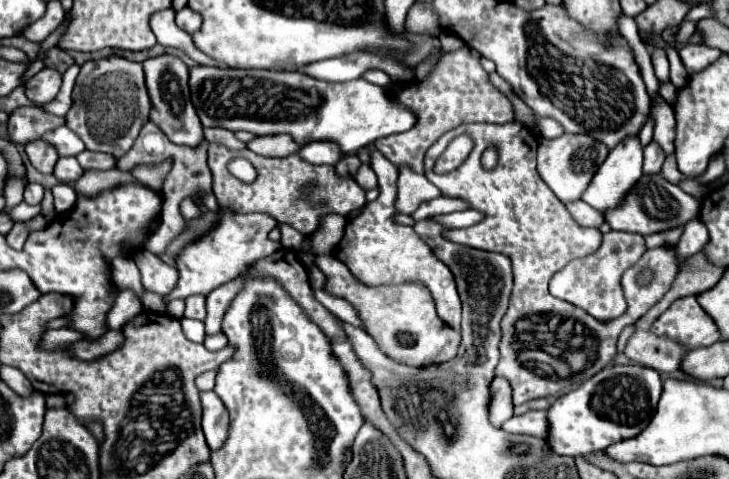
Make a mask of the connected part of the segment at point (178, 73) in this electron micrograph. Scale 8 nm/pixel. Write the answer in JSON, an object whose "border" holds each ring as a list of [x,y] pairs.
{"border":[[[170,54],[148,58],[144,62],[146,86],[150,92],[150,100],[152,100],[150,120],[162,128],[162,132],[170,138],[170,142],[186,144],[186,146],[198,146],[204,136],[202,136],[202,124],[198,120],[198,114],[190,102],[188,70],[190,68],[178,56],[170,56]]]}

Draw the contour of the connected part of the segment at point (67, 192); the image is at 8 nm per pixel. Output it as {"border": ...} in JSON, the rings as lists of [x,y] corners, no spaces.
{"border":[[[56,184],[52,188],[52,196],[54,196],[54,206],[58,214],[70,210],[74,204],[74,188],[68,184]]]}

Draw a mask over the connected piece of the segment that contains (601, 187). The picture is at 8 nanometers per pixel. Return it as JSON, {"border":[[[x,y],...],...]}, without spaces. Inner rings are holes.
{"border":[[[638,138],[634,140],[624,140],[622,144],[618,144],[614,150],[610,150],[608,158],[604,160],[604,164],[598,168],[598,172],[594,174],[590,186],[586,188],[586,192],[582,194],[582,200],[588,202],[592,208],[600,210],[600,212],[608,212],[618,208],[624,198],[628,196],[628,192],[634,188],[634,184],[640,180],[642,176],[642,146],[638,142]]]}

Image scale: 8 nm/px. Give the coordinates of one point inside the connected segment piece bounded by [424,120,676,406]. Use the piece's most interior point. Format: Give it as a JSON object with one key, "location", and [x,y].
{"location":[523,220]}

